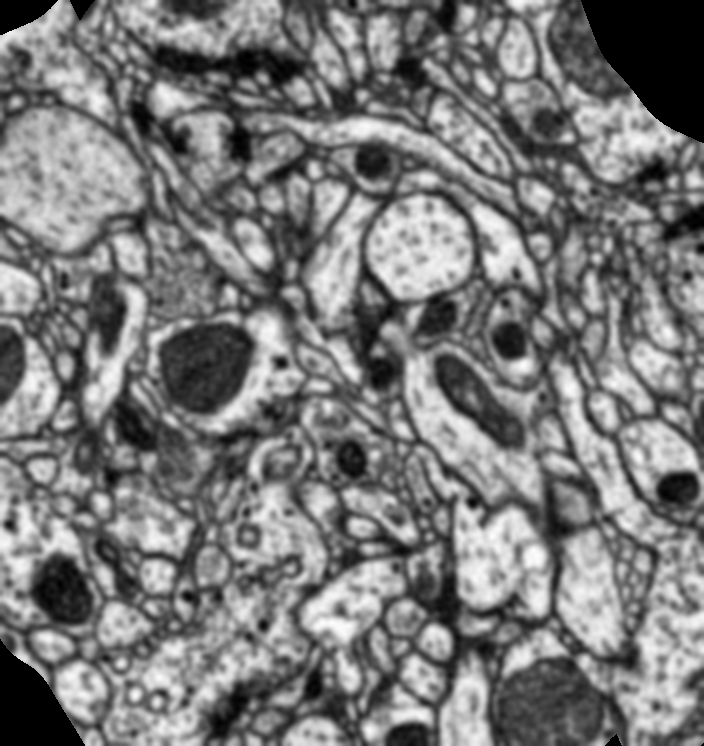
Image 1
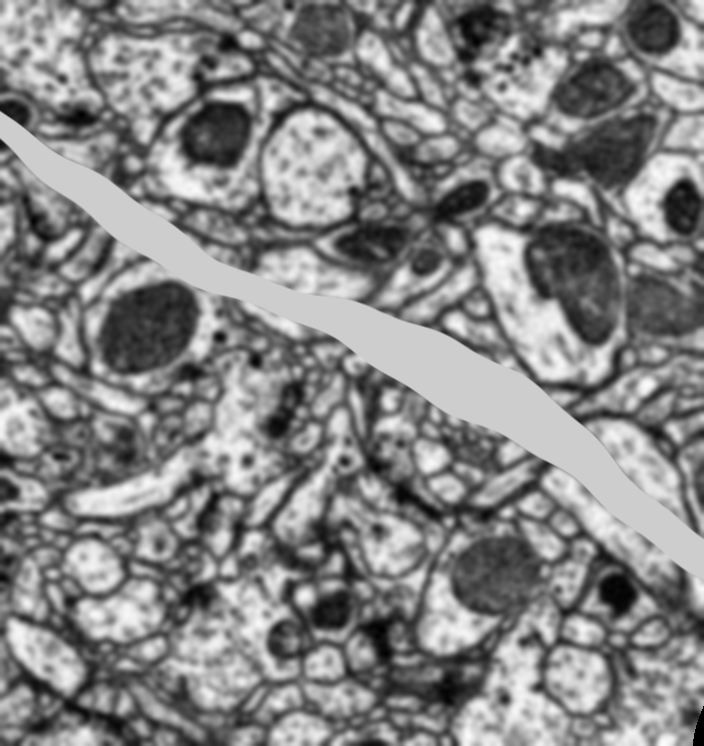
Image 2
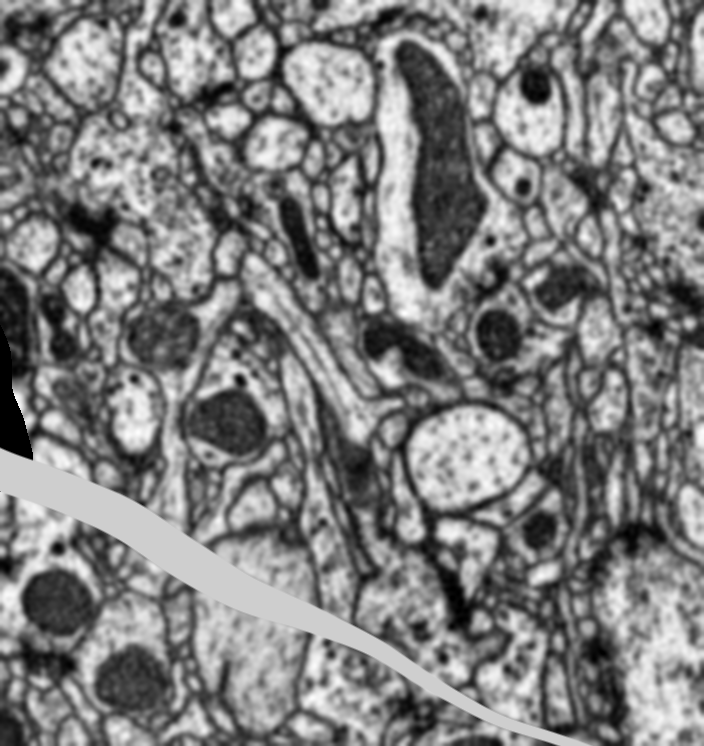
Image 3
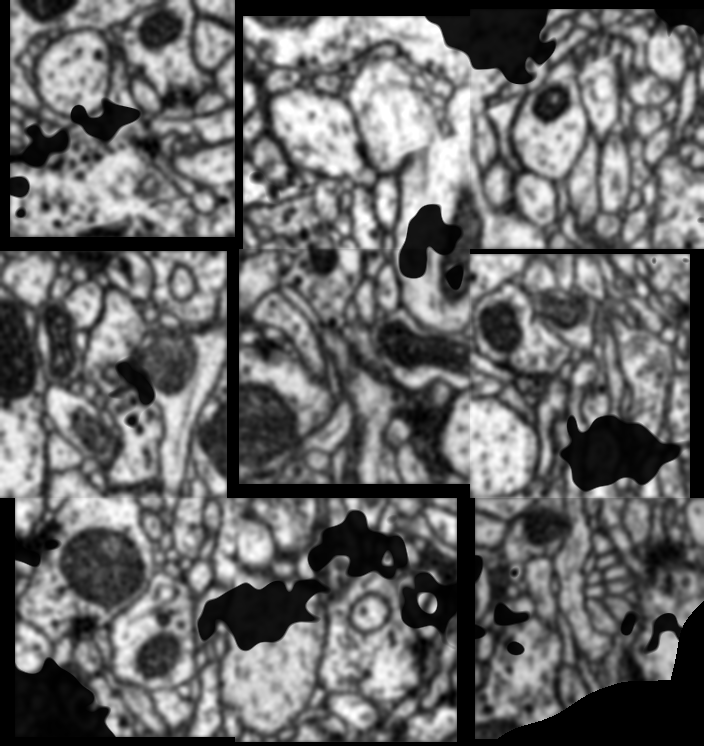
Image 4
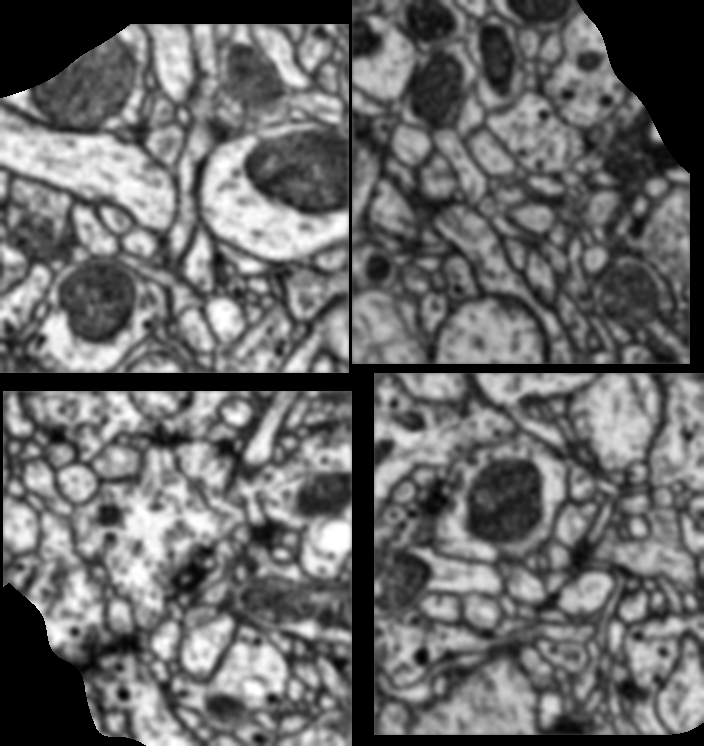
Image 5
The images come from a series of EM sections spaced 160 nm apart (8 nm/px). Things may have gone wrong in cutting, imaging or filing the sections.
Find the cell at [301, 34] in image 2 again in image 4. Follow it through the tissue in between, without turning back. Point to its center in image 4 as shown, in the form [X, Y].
[671, 478]

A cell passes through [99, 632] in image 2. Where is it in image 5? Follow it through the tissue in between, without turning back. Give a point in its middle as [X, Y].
[203, 648]

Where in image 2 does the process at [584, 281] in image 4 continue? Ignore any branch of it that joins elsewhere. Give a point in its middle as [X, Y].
[371, 52]

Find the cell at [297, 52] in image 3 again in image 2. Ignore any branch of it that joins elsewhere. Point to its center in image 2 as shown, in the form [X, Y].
[560, 297]

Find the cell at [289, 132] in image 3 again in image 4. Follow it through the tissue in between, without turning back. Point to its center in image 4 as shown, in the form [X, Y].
[229, 168]

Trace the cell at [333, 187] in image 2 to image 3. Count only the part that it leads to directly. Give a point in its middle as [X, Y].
[464, 456]

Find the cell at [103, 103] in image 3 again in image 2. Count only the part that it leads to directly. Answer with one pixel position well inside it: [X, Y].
[582, 679]

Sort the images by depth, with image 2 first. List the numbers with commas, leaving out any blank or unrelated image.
2, 5, 1, 4, 3

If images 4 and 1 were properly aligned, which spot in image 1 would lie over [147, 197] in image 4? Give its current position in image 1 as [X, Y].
[293, 613]

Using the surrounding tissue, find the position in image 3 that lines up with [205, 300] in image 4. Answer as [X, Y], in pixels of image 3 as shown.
[204, 285]

